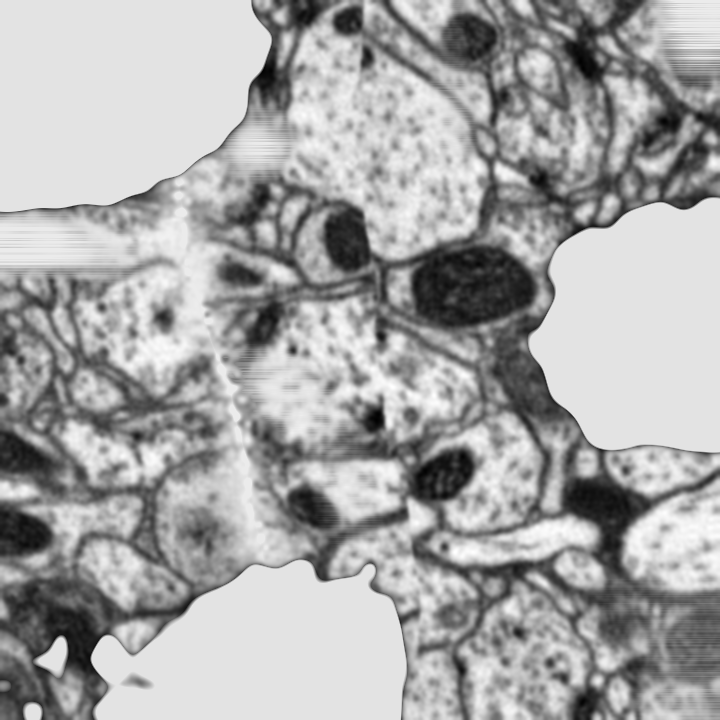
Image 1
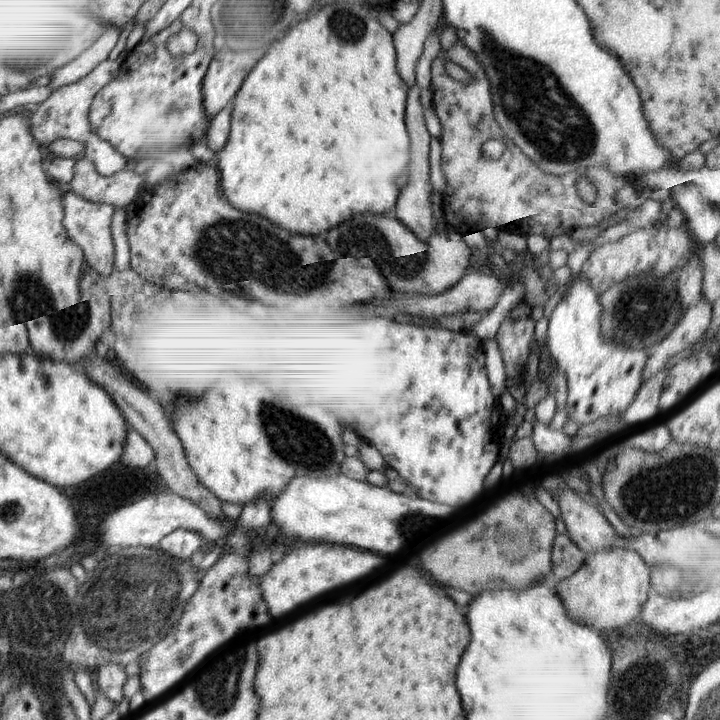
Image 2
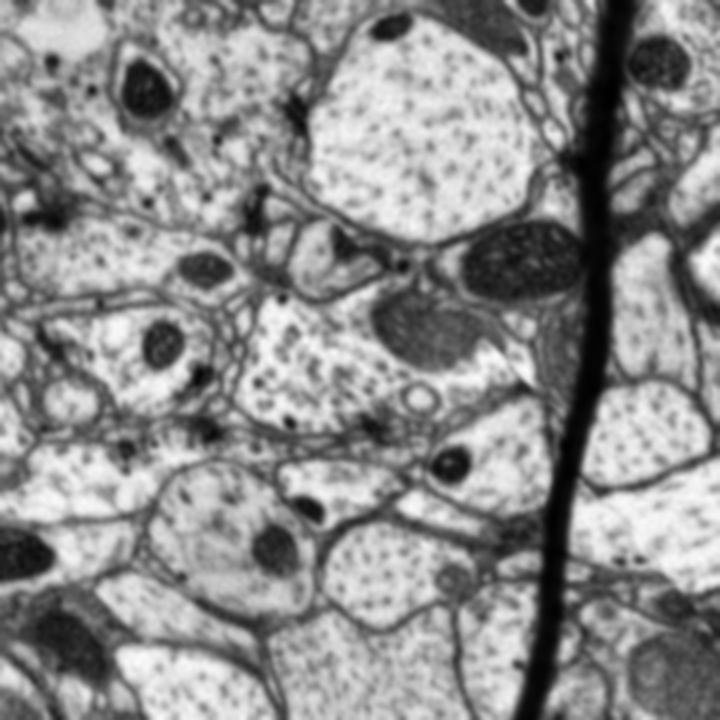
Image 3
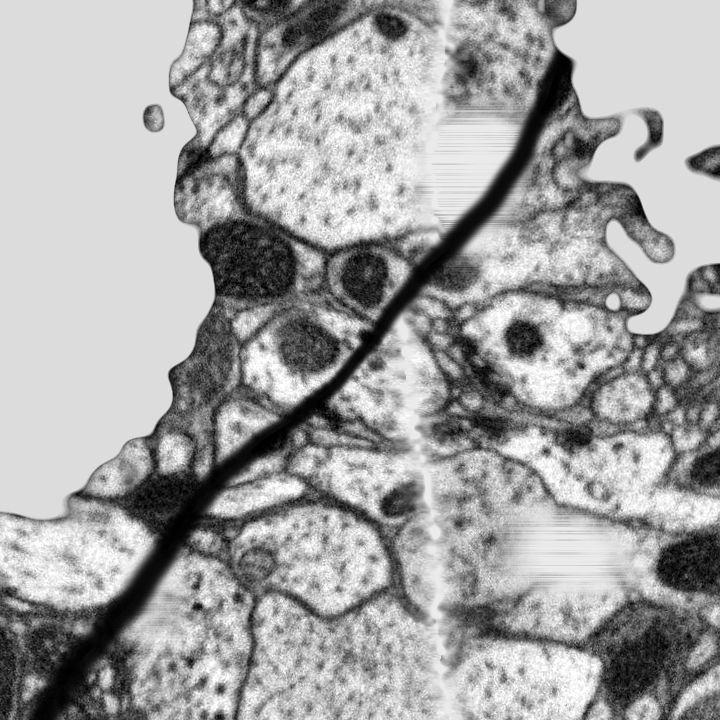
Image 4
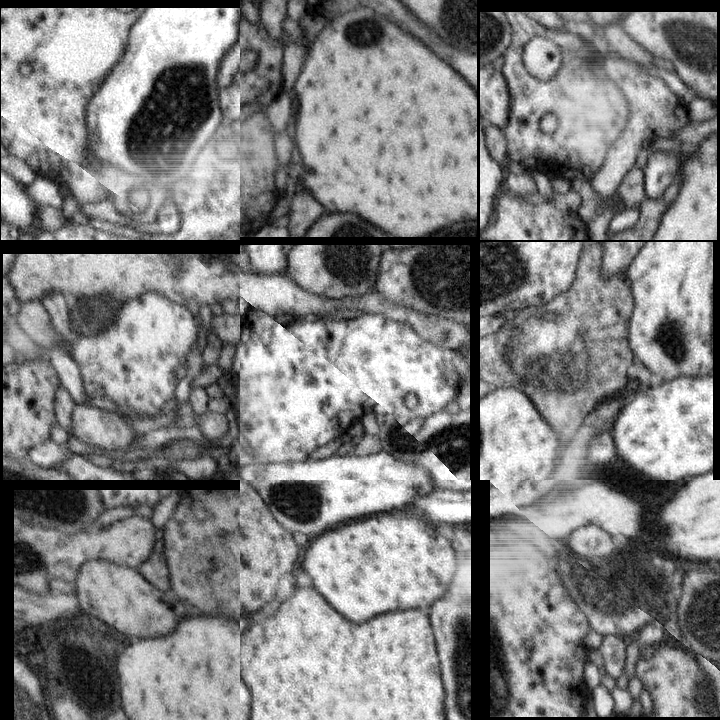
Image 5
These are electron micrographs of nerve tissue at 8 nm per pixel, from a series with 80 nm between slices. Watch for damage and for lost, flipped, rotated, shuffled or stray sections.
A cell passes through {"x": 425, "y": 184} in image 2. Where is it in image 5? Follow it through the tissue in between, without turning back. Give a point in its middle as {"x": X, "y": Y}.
{"x": 303, "y": 211}

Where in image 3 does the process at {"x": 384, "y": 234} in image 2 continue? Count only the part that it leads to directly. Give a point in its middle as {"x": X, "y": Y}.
{"x": 334, "y": 251}

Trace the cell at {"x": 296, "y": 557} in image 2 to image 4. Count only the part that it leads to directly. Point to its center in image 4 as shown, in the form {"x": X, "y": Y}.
{"x": 331, "y": 558}

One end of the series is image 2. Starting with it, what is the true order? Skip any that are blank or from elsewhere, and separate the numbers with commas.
2, 5, 1, 4, 3

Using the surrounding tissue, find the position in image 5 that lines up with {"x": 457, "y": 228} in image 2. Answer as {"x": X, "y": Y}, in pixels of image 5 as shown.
{"x": 266, "y": 214}

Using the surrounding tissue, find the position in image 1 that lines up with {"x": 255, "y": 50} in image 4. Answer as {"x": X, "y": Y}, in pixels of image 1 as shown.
{"x": 487, "y": 85}

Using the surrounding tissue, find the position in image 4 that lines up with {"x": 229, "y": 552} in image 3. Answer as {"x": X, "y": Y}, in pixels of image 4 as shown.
{"x": 485, "y": 542}

